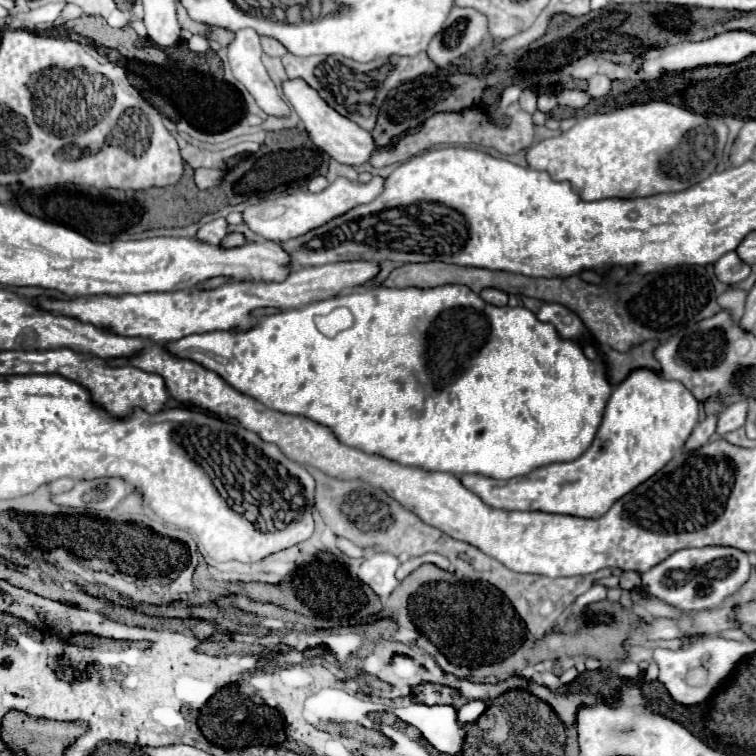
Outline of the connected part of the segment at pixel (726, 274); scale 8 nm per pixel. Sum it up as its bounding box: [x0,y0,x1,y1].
[715,252,751,284]

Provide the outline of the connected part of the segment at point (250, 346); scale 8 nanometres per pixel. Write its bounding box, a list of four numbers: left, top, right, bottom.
[167,284,611,480]

